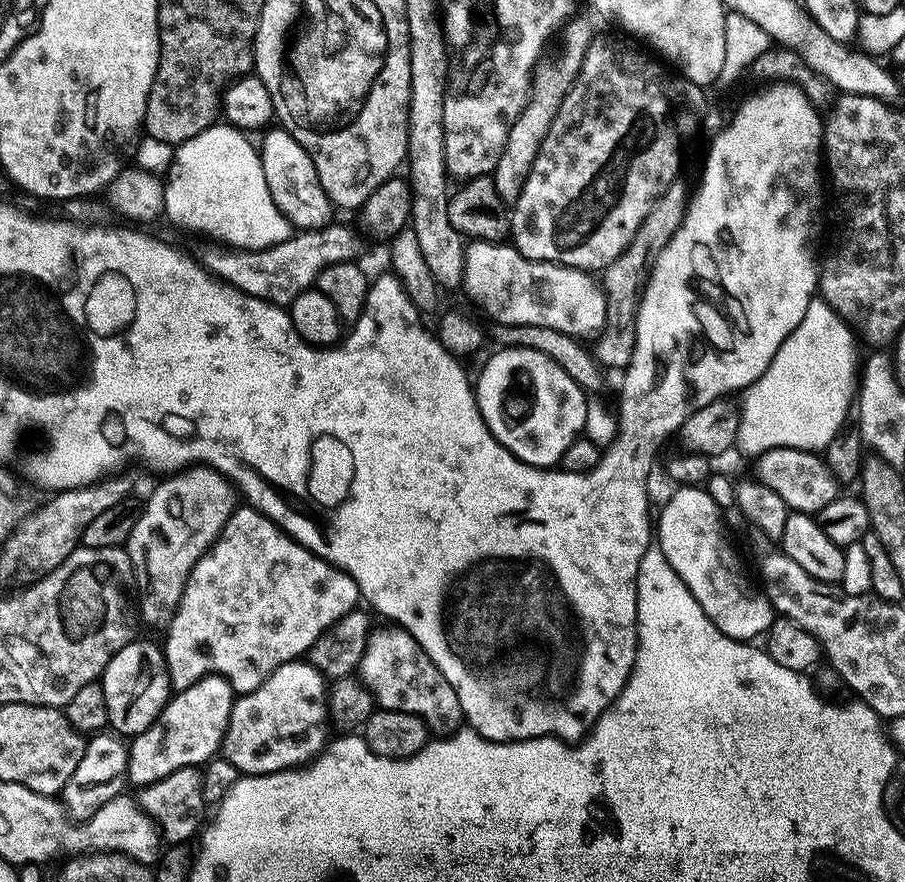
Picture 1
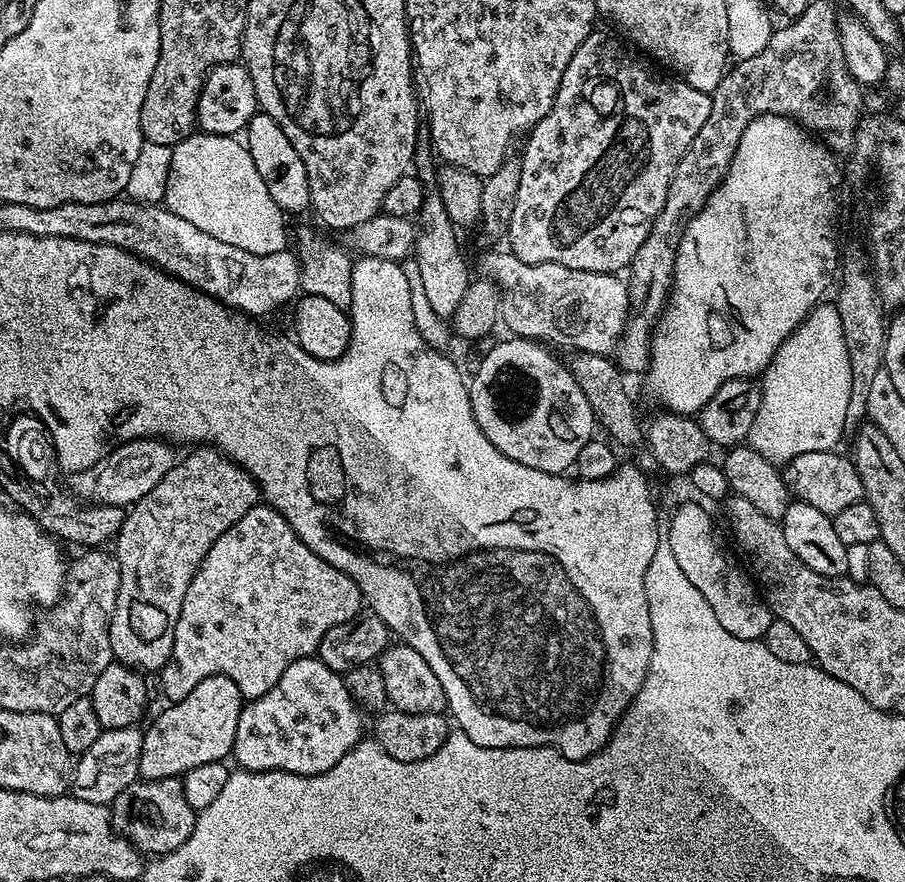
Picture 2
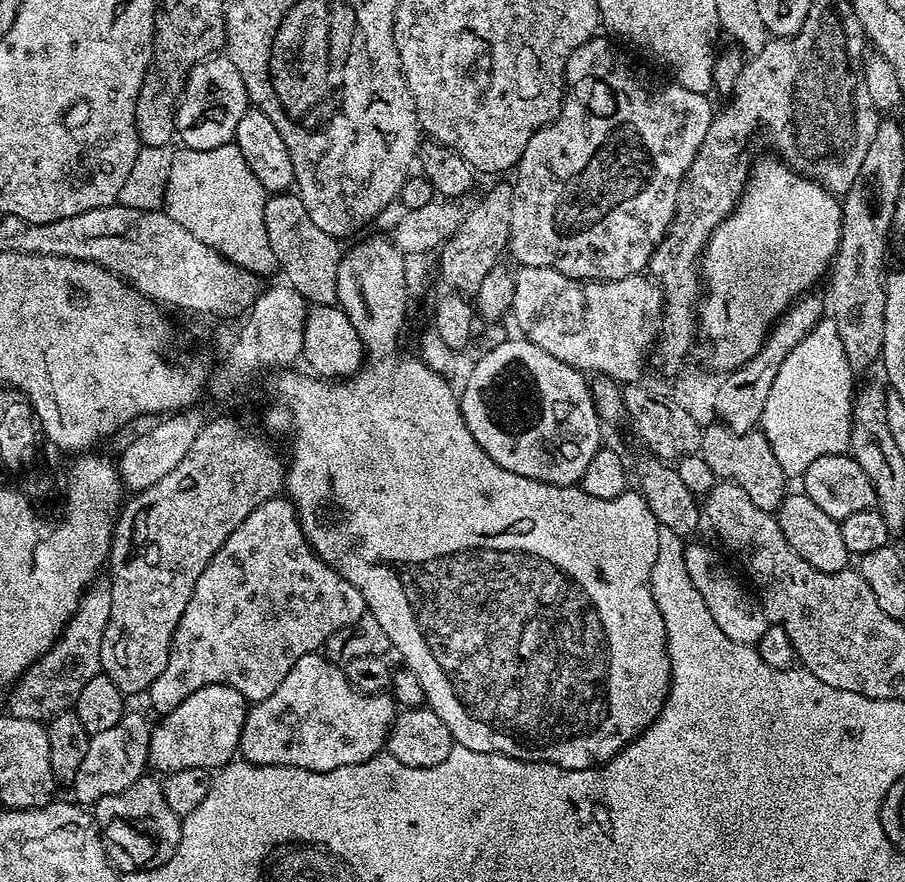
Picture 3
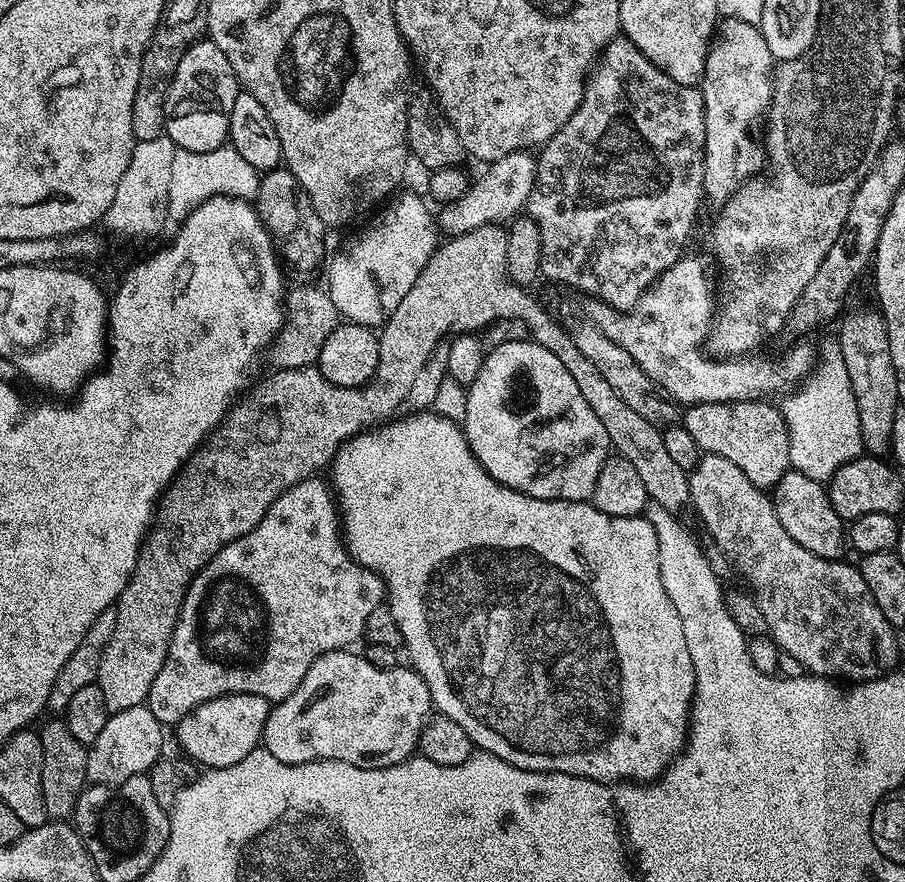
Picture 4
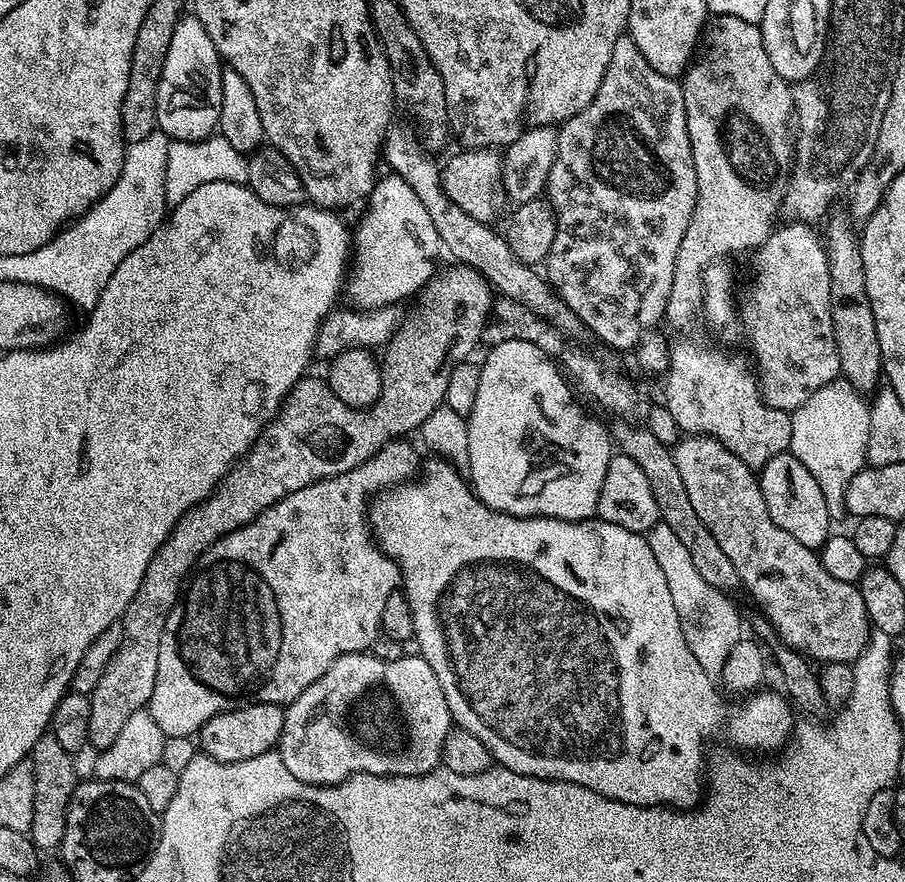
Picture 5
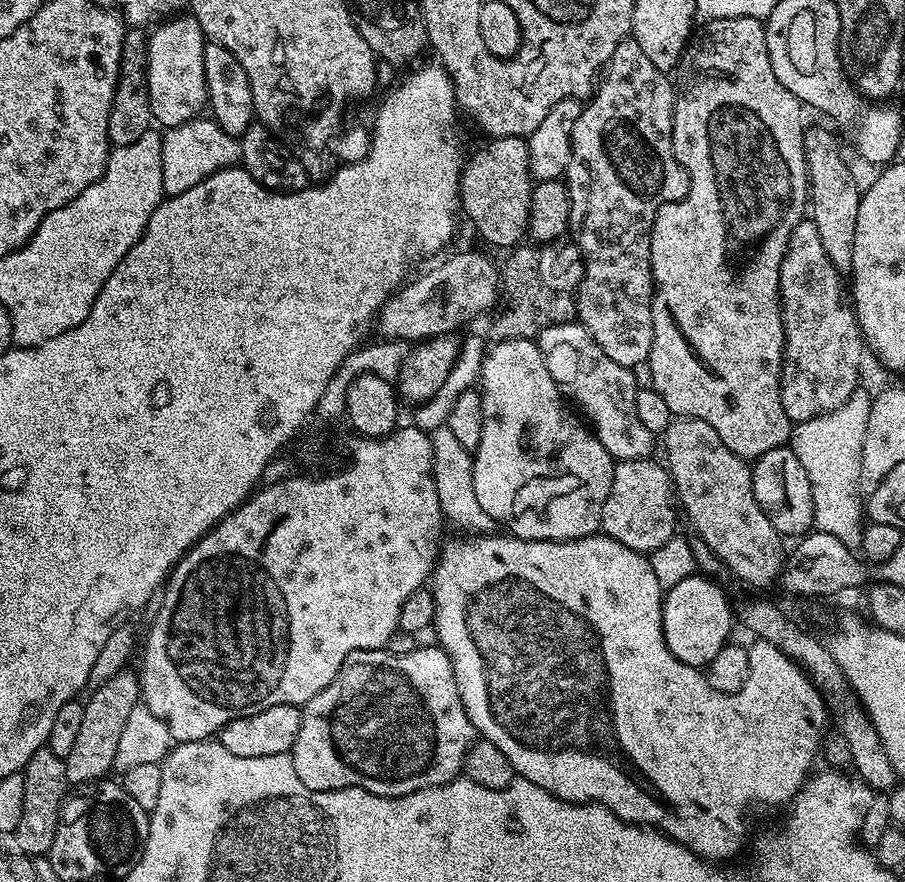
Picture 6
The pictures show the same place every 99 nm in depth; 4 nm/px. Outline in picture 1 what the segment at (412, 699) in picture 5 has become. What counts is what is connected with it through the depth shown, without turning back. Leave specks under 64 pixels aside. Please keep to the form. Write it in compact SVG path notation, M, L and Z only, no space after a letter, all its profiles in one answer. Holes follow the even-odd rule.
M292 660L278 666L253 692L233 699L222 756L246 776L299 768L325 747L324 724L326 728L326 678L313 664Z

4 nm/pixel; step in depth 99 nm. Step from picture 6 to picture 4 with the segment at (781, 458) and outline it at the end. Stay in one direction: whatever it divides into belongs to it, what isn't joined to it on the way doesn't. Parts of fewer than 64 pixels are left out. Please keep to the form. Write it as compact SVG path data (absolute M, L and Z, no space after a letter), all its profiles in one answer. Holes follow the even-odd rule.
M789 470L782 474L775 488L771 489L770 499L778 514L778 522L782 522L782 530L786 530L786 534L790 534L798 546L806 546L810 554L818 554L818 558L827 560L838 560L845 555L846 528L830 502L827 487L821 481Z

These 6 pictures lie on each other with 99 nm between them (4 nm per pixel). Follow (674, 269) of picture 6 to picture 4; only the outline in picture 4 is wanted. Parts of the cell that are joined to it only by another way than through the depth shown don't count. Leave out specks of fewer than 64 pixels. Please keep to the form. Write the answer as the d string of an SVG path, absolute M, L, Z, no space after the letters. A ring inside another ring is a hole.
M729 16L723 17L719 23L715 26L715 35L711 38L711 43L708 45L708 53L705 58L704 73L701 74L701 78L698 83L700 94L702 96L702 102L704 103L704 195L710 201L717 200L717 202L723 202L741 187L745 182L751 178L755 172L765 171L766 168L766 149L759 139L756 140L752 137L752 131L761 127L762 121L765 119L768 111L768 106L772 102L772 78L774 75L774 59L770 52L770 48L766 46L766 39L764 39L759 27L750 22L742 22L742 18L730 18ZM733 400L730 404L694 404L682 412L682 426L690 430L690 438L709 456L730 458L754 486L771 490L782 474L790 470L790 442L784 425L784 414L772 402Z

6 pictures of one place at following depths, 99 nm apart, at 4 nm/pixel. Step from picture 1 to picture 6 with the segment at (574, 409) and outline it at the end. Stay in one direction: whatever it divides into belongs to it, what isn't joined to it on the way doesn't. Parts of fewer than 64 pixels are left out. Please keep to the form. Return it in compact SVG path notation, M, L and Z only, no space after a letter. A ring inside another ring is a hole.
M531 339L492 344L480 368L478 391L484 415L482 442L478 442L472 465L474 494L482 510L497 525L505 524L511 535L523 540L577 540L597 535L616 464L591 427L561 396L550 370L546 370L539 343Z

